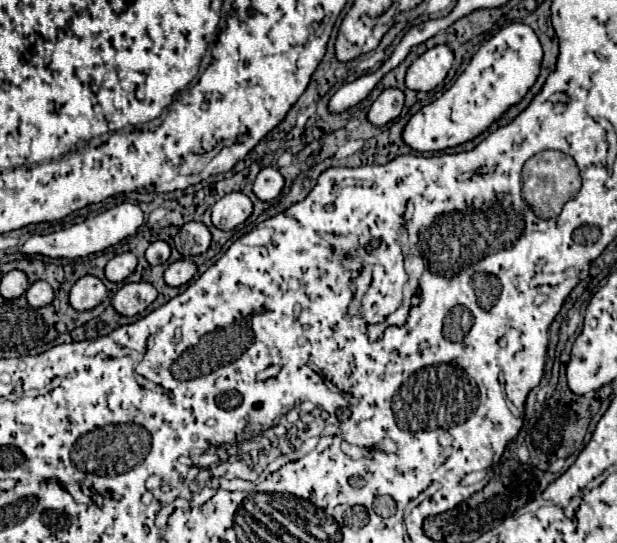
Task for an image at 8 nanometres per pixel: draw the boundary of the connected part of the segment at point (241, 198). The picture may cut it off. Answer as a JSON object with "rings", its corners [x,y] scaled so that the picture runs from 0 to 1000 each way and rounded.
{"rings":[[[376,354],[357,365],[344,383],[344,413],[357,424],[376,424],[408,394],[408,372],[392,354]]]}

